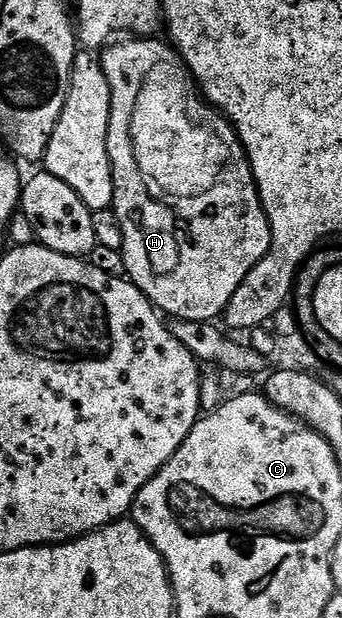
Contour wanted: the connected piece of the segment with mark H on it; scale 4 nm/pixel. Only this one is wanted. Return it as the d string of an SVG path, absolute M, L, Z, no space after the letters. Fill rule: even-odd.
M125 38L120 42L110 43L100 53L101 65L107 74L107 82L111 86L111 118L107 130L107 154L113 167L112 210L118 218L124 236L120 249L125 256L125 271L128 279L132 280L154 308L160 310L166 317L178 320L216 321L231 302L235 290L239 290L243 278L247 278L247 274L251 274L253 267L265 257L267 251L265 207L261 204L261 195L257 193L257 177L253 174L253 167L249 165L249 155L237 137L237 131L220 111L205 99L201 89L197 87L196 80L193 79L193 73L190 72L176 47L164 39L163 41L157 39Z

